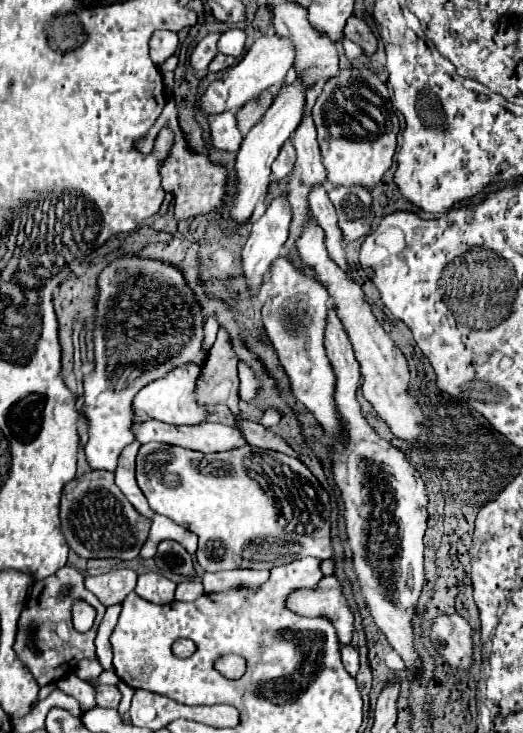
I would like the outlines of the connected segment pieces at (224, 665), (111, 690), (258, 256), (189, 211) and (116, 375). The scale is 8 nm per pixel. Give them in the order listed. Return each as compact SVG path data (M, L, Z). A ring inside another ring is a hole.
M225 656L215 666L227 678L241 678L245 672L245 660L241 656Z
M95 684L95 698L97 706L107 706L107 708L117 708L121 702L121 692L117 686L105 686L105 684Z
M277 196L269 208L257 218L253 220L251 224L251 234L249 234L249 240L243 248L243 254L241 254L241 264L243 264L243 276L245 276L245 282L247 282L247 288L259 288L263 284L263 276L265 272L269 272L269 266L271 262L279 256L281 252L281 246L287 242L287 236L289 236L289 222L291 222L291 208L289 208L289 202L287 202L287 196Z
M173 102L165 104L165 108L163 108L161 116L157 118L157 122L153 124L153 128L147 132L147 136L141 142L137 142L137 148L143 154L153 152L153 146L155 146L155 140L157 140L161 128L173 130L173 146L169 150L169 156L163 160L163 164L159 168L159 176L161 176L163 188L175 196L175 222L183 222L189 216L211 212L213 208L217 208L221 204L223 188L225 188L225 170L211 164L211 160L207 156L189 152L187 142L183 138L179 122L177 122L177 108Z
M123 256L123 258L117 258L113 260L99 276L99 298L97 298L97 326L95 326L95 370L91 374L85 376L85 396L83 396L83 416L87 420L87 426L89 426L89 442L85 444L85 458L89 462L89 466L93 470L109 470L113 472L117 468L117 458L121 454L121 450L131 444L135 438L131 434L131 400L133 396L149 382L165 376L171 368L179 366L179 364L185 364L185 362L199 362L203 364L203 356L201 356L201 342L203 342L203 316L201 316L201 308L199 304L195 302L191 290L187 288L185 280L183 280L183 274L171 266L171 264L165 264L165 262L155 262L155 260L141 260L141 258L129 258L129 256Z

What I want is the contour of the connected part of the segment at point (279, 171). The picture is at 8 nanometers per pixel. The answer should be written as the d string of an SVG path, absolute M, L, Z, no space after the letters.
M287 140L287 142L283 144L277 160L275 160L273 166L271 166L271 170L273 170L273 180L283 180L285 176L289 176L293 164L295 164L295 150L293 150L291 142Z

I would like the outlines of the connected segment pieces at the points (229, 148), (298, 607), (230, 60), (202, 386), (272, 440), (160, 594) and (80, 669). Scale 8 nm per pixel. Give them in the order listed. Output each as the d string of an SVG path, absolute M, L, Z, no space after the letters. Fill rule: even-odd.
M223 112L215 120L211 120L209 134L211 134L211 148L225 150L225 152L237 152L243 140L233 112Z
M335 576L323 578L315 588L301 588L287 596L287 608L299 616L325 616L333 620L337 636L343 644L351 642L353 614L341 596Z
M217 54L213 58L213 62L209 64L209 72L221 72L225 68L231 68L233 64L237 64L237 58L233 56L225 56L225 54Z
M219 330L205 368L197 378L195 396L200 405L224 404L235 416L239 416L239 376L237 376L237 356L231 350L229 336Z
M239 420L237 428L241 428L241 434L245 436L245 440L249 444L261 446L261 448L269 448L269 450L277 450L277 452L283 452L283 454L289 454L289 456L297 458L297 454L285 444L283 438L279 438L273 432L269 432L261 424L255 424L255 422L249 422L249 420Z
M147 572L141 574L135 586L135 592L153 604L169 604L175 600L175 582L167 580L165 576L161 578L161 574L157 572Z
M83 660L83 662L79 662L77 664L77 668L75 668L75 674L81 678L81 680L85 680L85 682L89 682L89 684L95 684L95 680L99 678L99 674L103 672L103 668L101 668L101 664L97 662L97 660Z

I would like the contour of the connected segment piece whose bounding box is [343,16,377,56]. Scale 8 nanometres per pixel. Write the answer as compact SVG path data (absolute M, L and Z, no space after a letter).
M351 16L347 20L347 26L345 26L343 34L349 40L353 40L355 44L359 44L363 48L365 56L373 56L375 54L375 50L377 50L377 38L375 38L375 34L371 32L371 28L361 18Z

